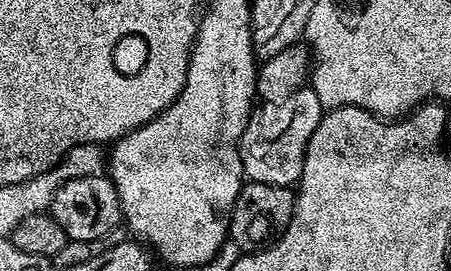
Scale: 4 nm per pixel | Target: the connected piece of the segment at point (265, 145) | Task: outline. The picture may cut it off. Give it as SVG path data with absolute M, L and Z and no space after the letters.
M310 85L299 87L279 103L272 103L262 109L263 119L252 117L239 139L243 174L253 183L291 187L298 184L303 172L307 142L323 119L325 109L321 101L317 101L317 93Z

